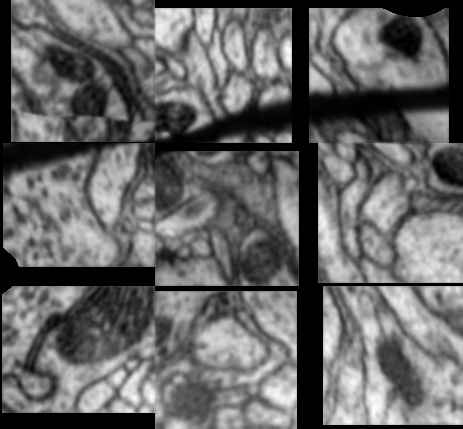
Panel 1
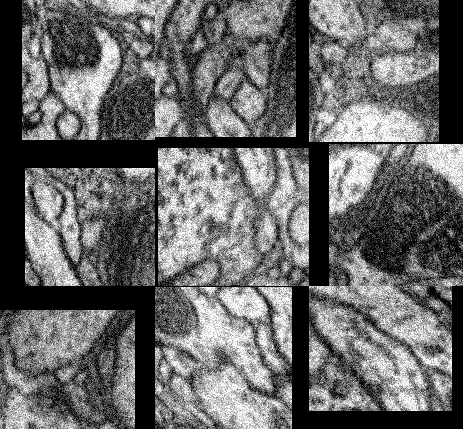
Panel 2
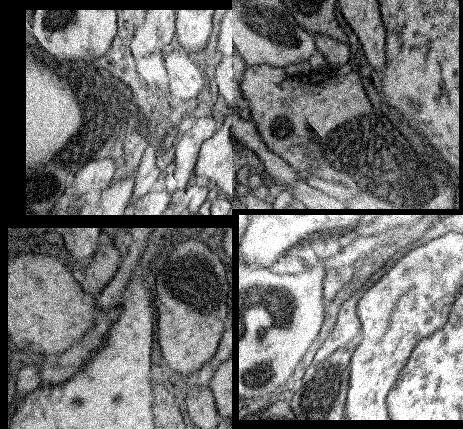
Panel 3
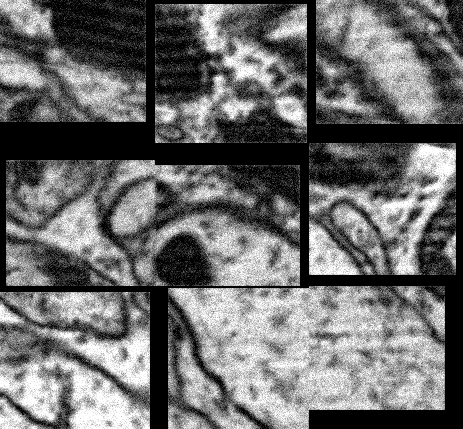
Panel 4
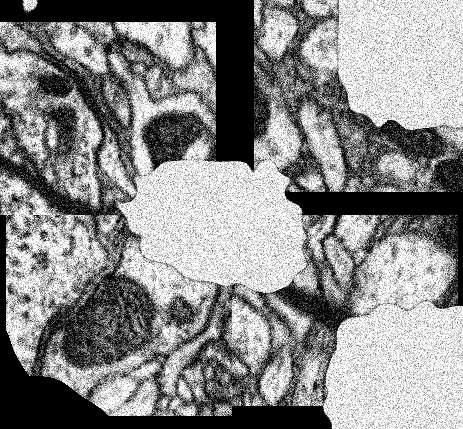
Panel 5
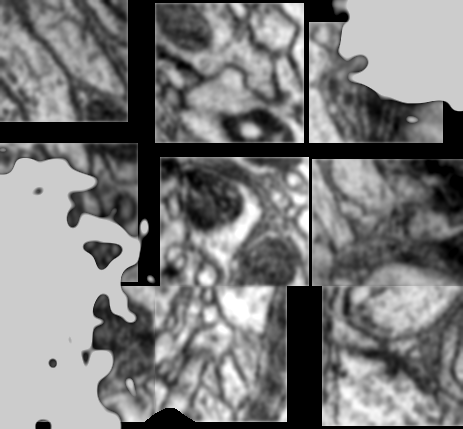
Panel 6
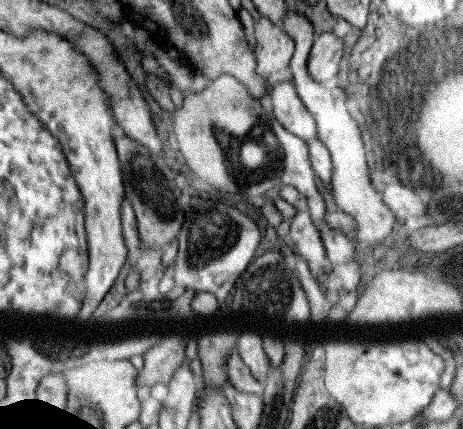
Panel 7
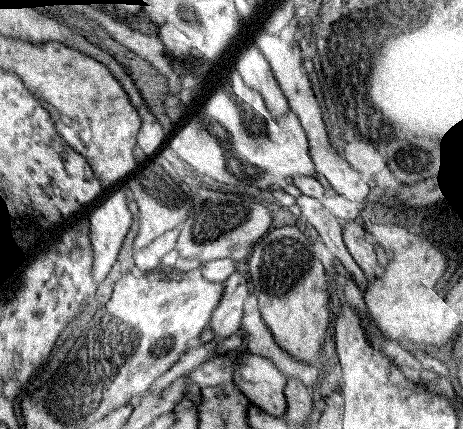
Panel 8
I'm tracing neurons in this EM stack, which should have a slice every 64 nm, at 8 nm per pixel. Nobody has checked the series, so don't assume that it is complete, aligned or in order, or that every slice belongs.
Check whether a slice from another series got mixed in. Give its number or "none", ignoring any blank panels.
4

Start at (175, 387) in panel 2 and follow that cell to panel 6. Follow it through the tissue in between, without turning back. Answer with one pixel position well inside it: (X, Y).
(173, 97)

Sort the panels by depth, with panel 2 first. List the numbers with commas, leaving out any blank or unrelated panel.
2, 6, 7, 8, 3, 5, 1

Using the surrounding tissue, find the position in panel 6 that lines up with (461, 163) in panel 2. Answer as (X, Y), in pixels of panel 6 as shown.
(154, 292)

